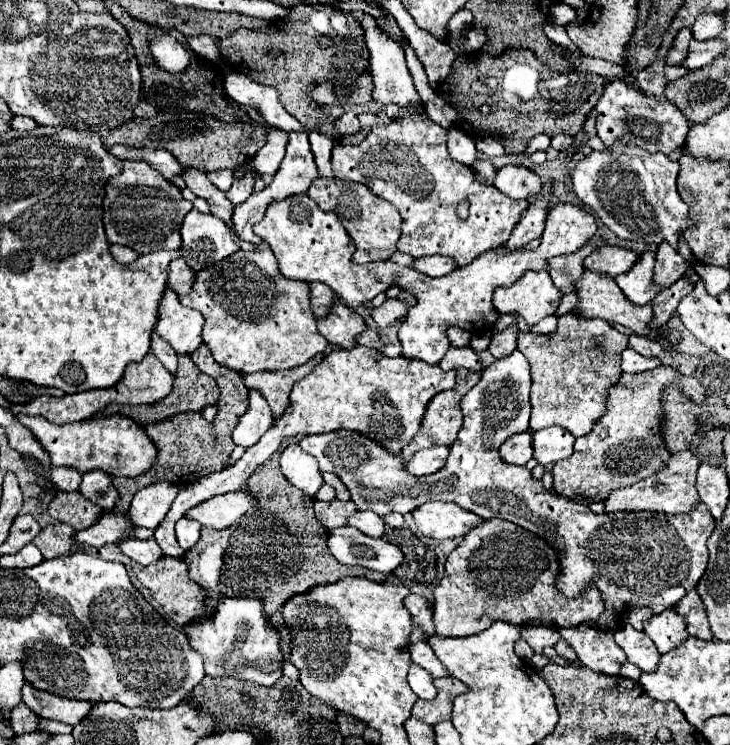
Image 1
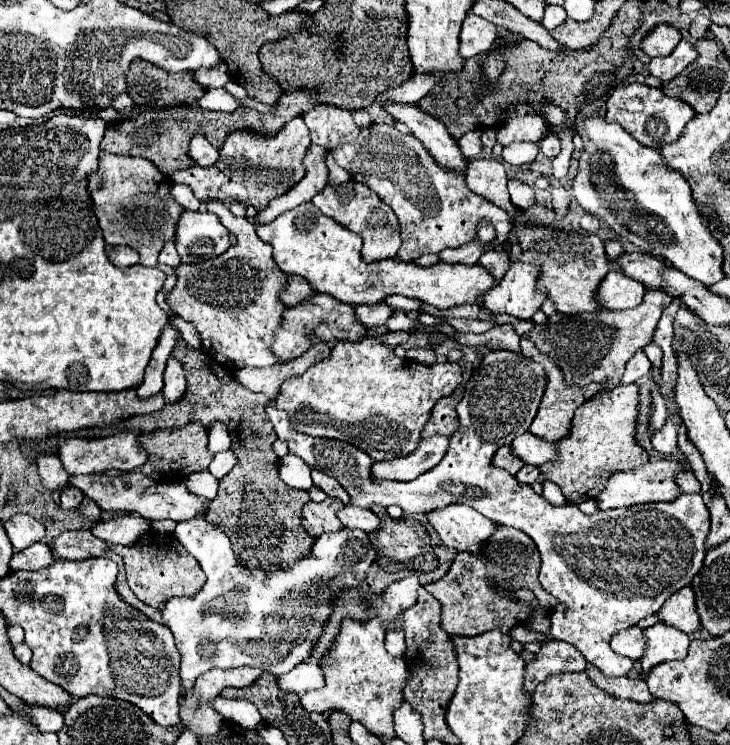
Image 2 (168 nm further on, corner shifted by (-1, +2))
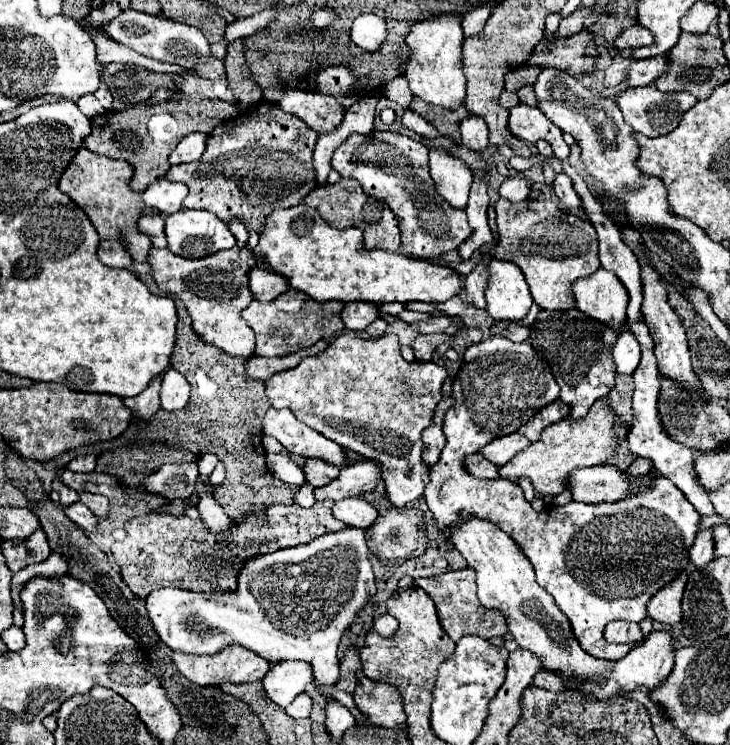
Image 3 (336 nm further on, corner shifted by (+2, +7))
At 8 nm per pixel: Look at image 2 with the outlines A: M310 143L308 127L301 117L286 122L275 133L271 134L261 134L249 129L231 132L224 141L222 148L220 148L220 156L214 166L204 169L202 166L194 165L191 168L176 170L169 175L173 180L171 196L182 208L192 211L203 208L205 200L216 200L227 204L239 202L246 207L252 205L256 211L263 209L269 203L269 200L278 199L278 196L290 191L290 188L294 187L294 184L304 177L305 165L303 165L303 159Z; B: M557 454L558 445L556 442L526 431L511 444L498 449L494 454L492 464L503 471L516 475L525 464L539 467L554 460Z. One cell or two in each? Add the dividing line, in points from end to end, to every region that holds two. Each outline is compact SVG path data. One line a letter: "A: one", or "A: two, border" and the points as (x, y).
A: two, border (173, 183), (183, 183), (197, 199), (203, 202)
B: two, border (509, 445), (510, 450), (525, 463)

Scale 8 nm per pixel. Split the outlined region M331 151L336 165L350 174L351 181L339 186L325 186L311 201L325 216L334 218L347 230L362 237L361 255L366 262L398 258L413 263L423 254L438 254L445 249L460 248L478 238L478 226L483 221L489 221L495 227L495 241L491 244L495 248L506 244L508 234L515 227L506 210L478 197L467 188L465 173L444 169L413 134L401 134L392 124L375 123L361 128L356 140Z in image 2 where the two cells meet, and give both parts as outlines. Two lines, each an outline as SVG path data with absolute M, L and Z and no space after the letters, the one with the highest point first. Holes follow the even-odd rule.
M375 123L361 128L356 140L337 146L331 151L336 165L350 174L351 181L373 190L393 210L399 220L401 234L397 258L403 262L413 263L423 254L438 254L445 249L457 249L463 244L469 244L469 241L478 238L478 226L483 221L489 221L495 227L495 241L491 244L492 248L506 244L508 234L515 227L511 215L506 210L478 197L467 188L465 173L444 169L413 134L401 134L392 124Z
M348 181L339 186L327 185L311 201L325 216L334 218L347 230L362 237L361 255L364 261L371 263L385 258L397 258L397 252L401 245L399 220L388 204L385 204L367 186L355 181Z

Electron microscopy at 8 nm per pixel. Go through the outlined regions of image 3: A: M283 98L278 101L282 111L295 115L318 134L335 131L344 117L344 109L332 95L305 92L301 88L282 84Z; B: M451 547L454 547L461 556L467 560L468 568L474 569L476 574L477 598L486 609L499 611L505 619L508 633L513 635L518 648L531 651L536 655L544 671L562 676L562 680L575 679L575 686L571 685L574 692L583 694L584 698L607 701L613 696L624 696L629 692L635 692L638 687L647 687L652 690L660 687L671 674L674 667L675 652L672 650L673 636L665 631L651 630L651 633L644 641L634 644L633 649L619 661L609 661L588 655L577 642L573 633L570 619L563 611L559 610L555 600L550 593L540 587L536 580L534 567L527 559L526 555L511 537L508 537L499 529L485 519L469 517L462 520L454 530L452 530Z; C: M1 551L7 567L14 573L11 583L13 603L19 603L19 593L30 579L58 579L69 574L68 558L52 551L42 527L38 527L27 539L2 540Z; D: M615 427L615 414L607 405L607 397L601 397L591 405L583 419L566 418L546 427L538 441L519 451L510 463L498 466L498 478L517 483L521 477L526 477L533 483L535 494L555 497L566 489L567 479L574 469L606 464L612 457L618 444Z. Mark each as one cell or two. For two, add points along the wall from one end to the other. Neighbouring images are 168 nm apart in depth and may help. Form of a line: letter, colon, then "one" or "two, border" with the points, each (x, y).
A: one
B: one
C: two, border (52, 552), (42, 561), (27, 564), (14, 574)
D: one

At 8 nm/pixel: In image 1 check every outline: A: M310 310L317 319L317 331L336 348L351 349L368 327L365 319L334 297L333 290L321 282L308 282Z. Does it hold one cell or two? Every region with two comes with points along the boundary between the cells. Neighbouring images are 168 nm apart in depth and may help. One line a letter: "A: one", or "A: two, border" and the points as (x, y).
A: two, border (337, 301), (329, 307), (329, 311), (326, 314), (317, 319)

